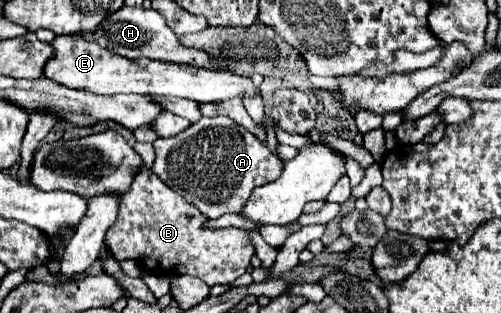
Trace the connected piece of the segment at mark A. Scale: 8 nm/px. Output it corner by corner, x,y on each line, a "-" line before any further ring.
203,117
177,137
161,137
153,145
157,153
153,173
209,219
217,219
225,213
239,213
251,191
279,179
285,167
263,141
229,117

